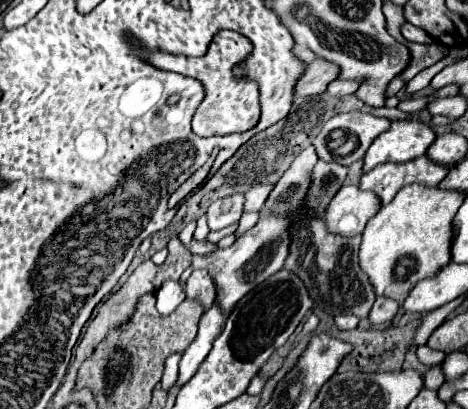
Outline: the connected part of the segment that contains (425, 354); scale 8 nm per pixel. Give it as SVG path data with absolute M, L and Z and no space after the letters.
M427 345L419 346L416 350L419 361L425 365L438 365L441 364L446 354L442 351L434 350Z

